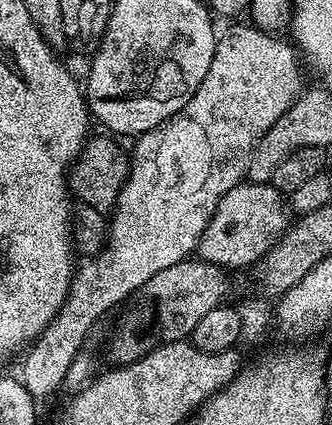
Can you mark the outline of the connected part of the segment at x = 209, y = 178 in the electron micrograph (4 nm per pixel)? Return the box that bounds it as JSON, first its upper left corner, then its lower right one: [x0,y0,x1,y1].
[20,22,304,402]

